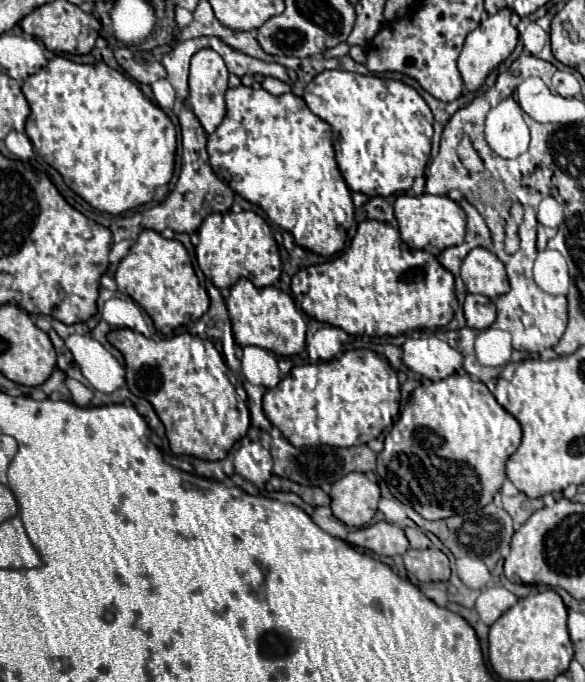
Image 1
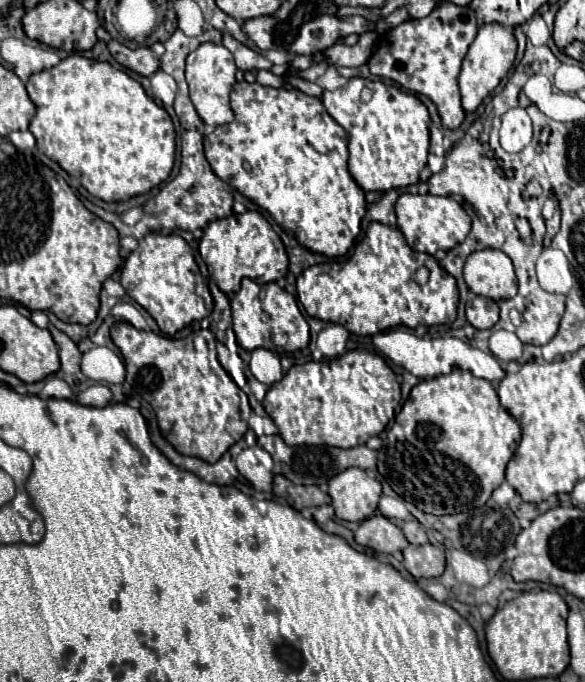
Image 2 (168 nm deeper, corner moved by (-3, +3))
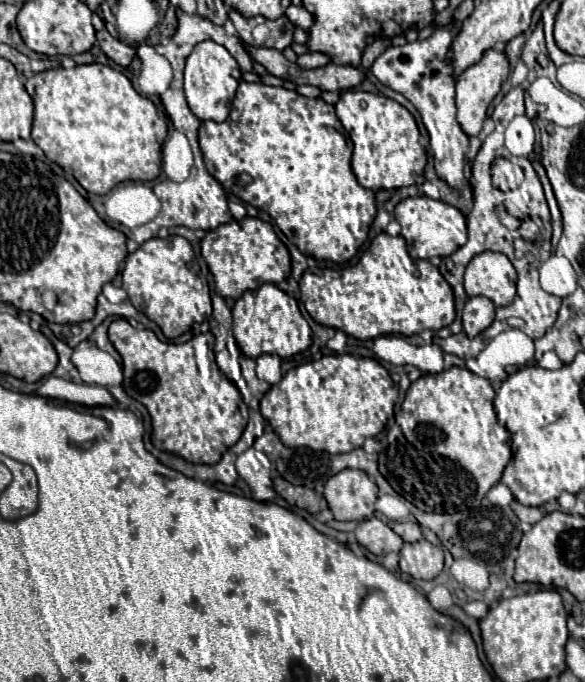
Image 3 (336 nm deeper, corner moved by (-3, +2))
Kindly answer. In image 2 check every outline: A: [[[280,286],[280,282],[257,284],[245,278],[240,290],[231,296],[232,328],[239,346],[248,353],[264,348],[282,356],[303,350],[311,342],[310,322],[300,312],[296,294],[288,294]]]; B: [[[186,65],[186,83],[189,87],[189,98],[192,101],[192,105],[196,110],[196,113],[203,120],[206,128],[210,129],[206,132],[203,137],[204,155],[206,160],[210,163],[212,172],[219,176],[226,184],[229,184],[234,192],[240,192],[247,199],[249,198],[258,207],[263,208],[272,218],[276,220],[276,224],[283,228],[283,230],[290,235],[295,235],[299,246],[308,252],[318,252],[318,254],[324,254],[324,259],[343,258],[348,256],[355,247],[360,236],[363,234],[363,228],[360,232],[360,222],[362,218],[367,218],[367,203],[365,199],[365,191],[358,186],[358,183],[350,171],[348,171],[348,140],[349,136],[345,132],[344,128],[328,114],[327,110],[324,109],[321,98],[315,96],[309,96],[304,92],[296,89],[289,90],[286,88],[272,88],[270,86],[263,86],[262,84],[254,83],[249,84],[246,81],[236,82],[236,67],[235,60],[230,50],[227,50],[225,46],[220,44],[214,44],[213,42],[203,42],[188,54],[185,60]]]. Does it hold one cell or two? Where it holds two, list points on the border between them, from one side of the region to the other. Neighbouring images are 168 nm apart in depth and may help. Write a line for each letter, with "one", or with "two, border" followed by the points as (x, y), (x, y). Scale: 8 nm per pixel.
A: one
B: two, border (235, 81), (229, 94), (233, 118), (227, 123), (209, 128)

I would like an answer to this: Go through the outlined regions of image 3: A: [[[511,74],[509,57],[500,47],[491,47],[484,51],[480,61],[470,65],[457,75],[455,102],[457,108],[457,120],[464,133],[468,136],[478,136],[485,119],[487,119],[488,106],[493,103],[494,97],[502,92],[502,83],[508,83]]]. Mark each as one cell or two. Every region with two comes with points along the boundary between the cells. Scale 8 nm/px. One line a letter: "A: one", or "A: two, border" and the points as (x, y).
A: one

